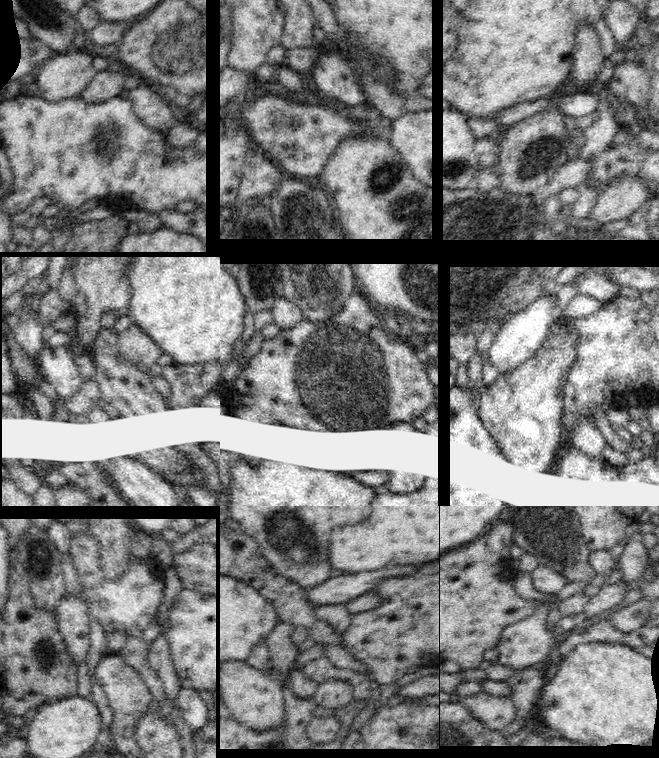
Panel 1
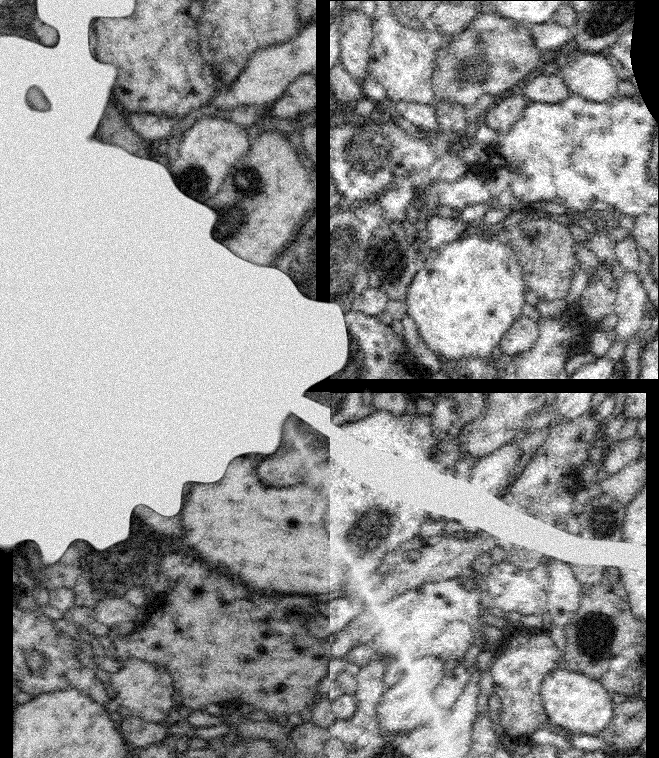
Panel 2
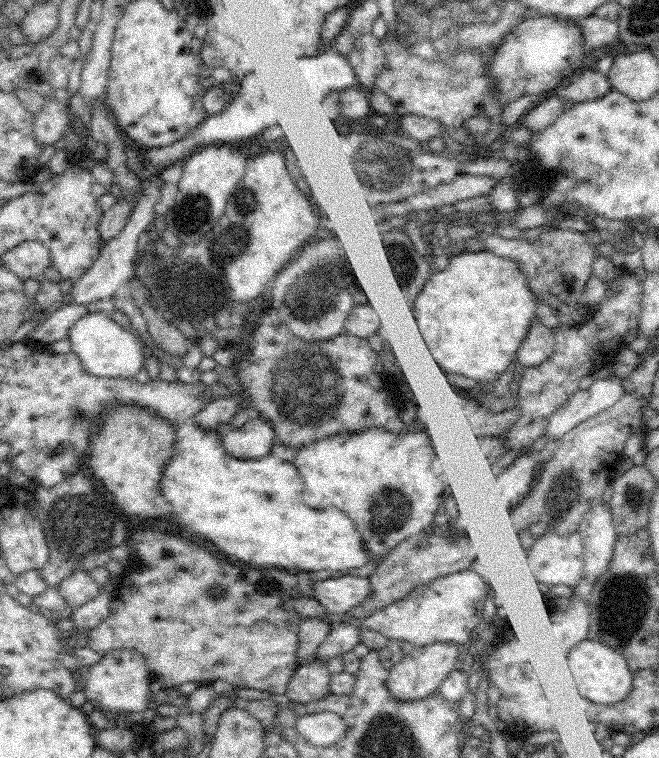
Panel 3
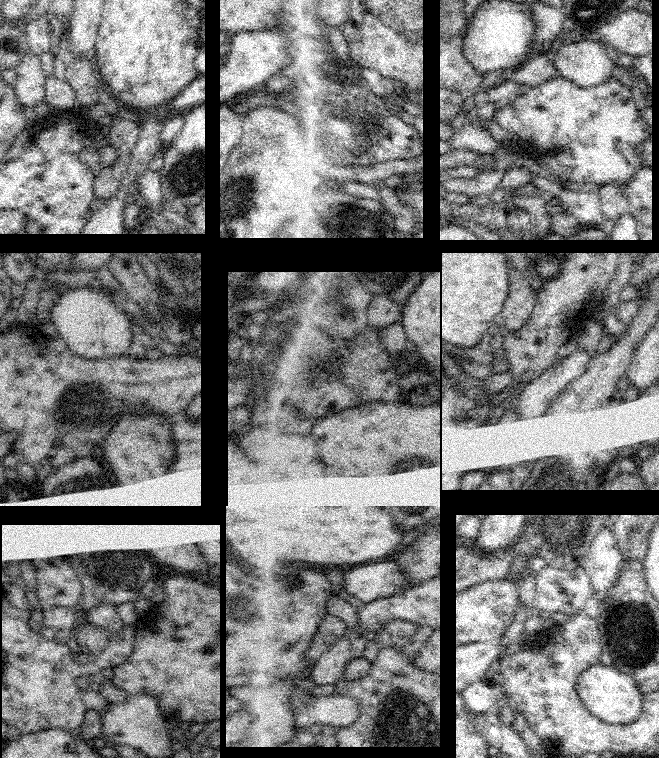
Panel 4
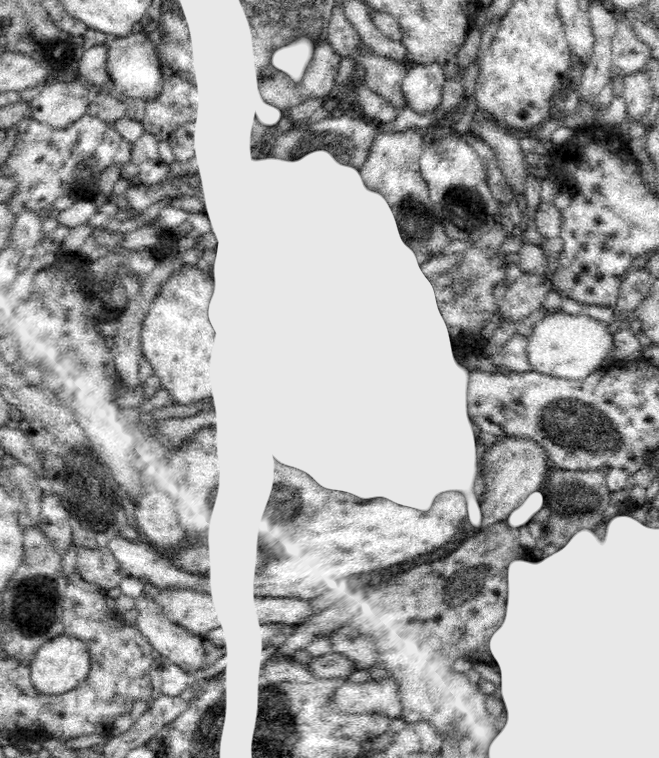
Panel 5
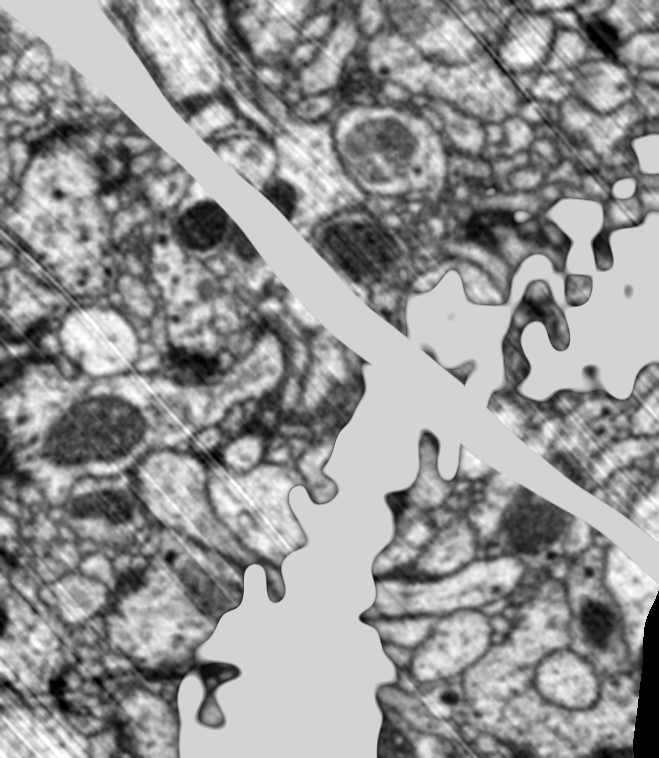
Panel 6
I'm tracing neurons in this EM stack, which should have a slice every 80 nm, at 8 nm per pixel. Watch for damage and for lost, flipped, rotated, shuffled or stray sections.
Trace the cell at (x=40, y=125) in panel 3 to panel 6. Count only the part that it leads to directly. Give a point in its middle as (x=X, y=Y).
(x=25, y=95)

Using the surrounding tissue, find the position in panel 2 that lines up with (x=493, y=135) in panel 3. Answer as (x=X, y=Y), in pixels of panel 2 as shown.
(x=466, y=124)

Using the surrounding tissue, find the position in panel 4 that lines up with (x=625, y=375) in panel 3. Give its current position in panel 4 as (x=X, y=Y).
(x=604, y=337)

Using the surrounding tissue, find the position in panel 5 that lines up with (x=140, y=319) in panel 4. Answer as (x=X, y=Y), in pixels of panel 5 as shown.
(x=511, y=339)

